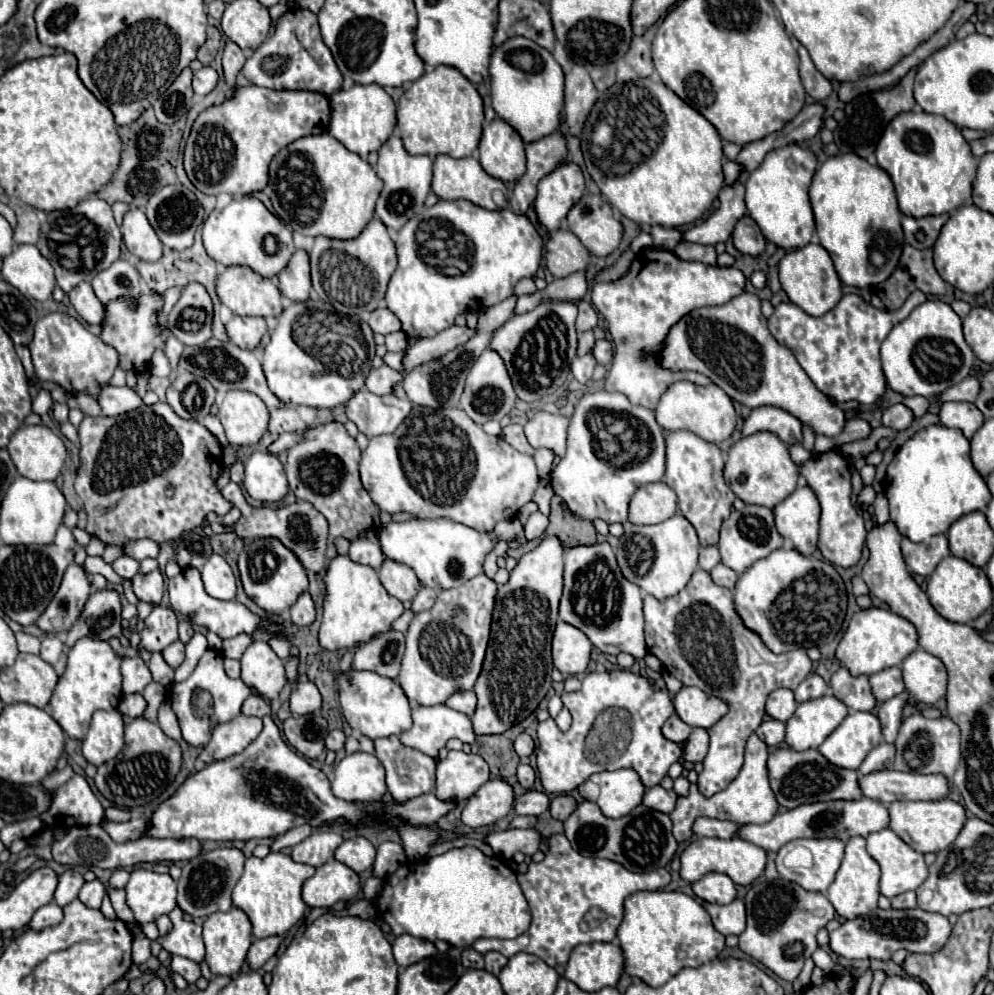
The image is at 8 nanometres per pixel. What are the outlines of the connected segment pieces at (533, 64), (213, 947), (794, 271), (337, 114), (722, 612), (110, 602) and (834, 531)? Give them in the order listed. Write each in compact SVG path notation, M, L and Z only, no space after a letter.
M509 38L505 44L495 48L491 56L491 98L495 112L507 120L525 142L549 136L559 126L563 110L563 70L557 60L527 38Z
M231 908L227 912L215 912L211 916L207 916L207 920L203 922L203 944L205 944L205 962L209 964L211 972L215 976L223 974L223 976L235 976L239 974L247 950L253 942L253 934L251 934L251 922L247 918L247 914L239 908Z
M807 244L803 248L787 252L779 262L779 280L789 300L803 308L811 316L823 316L841 300L841 280L831 262L831 256L821 244Z
M355 84L349 90L339 90L333 96L329 96L329 102L331 102L329 134L337 138L345 148L359 154L363 160L367 160L369 152L379 150L395 130L397 124L395 102L379 84L369 86Z
M699 568L695 570L695 574L691 576L689 584L687 584L679 594L675 594L675 596L671 596L671 598L665 598L663 602L657 600L657 598L653 598L651 594L643 592L643 612L645 612L645 638L647 638L647 648L649 648L651 654L655 654L655 656L663 662L663 668L665 668L669 674L673 674L677 680L681 680L685 686L697 686L697 688L701 688L703 692L711 694L711 696L721 696L721 698L729 704L727 716L723 716L715 726L709 728L711 746L709 746L707 758L703 760L703 772L699 774L699 782L697 782L697 784L699 784L699 790L701 790L705 796L713 796L715 792L727 788L729 782L739 774L739 770L741 770L741 766L743 766L743 750L745 750L745 742L747 742L747 738L755 732L755 728L763 722L763 716L765 716L765 700L767 700L767 696L769 696L773 690L777 690L777 688L795 690L795 688L807 678L807 674L811 672L811 660L809 660L809 656L807 656L805 650L791 650L791 652L783 652L783 654L773 654L773 652L763 644L763 640L759 638L759 634L755 634L753 630L747 630L747 626L743 626L743 620L739 618L739 614L737 614L737 610L735 610L735 604L733 604L733 592L731 592L729 588L717 586L717 584L713 582L711 574L705 572L705 570L699 570Z
M113 588L93 590L79 620L69 630L67 646L71 648L83 636L109 640L113 634L121 636L121 596Z
M825 452L819 458L801 464L801 474L807 478L807 484L815 490L821 504L821 528L817 546L825 560L843 568L855 566L859 562L867 534L863 518L851 504L851 472L853 462L837 452Z

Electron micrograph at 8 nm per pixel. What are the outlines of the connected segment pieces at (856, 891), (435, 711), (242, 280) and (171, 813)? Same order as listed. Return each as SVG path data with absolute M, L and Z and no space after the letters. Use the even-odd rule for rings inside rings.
M855 836L845 846L845 858L841 862L841 868L837 870L837 876L833 884L827 890L827 898L835 906L837 914L845 920L857 918L861 914L869 914L877 908L879 898L879 864L867 854L865 850L865 838Z
M415 706L413 708L413 726L405 730L399 740L415 750L425 752L427 756L437 758L439 750L445 748L447 740L459 738L465 744L475 742L475 732L467 714L439 706Z
M229 266L217 278L219 300L239 316L279 316L281 292L279 288L261 274L247 266Z
M267 715L263 717L262 721L263 732L241 754L235 754L235 756L225 758L225 760L219 760L219 762L205 764L203 768L199 768L193 774L189 774L187 780L177 788L177 792L171 798L167 798L165 802L161 802L153 810L151 824L143 832L143 836L151 836L151 838L197 838L197 840L219 840L219 842L245 842L245 840L251 840L251 838L269 838L269 836L285 834L289 830L289 824L293 824L293 826L301 826L301 824L319 826L321 822L335 820L339 816L345 816L351 822L357 822L363 814L367 814L367 812L373 810L371 804L357 806L357 804L351 804L351 802L345 802L345 800L335 798L333 792L331 792L331 786L329 786L327 776L319 768L313 768L303 756L299 756L295 750L291 750L287 746L287 742L281 738L281 732L275 726L273 718ZM251 770L255 770L259 774L261 772L277 774L283 780L291 780L293 782L291 788L297 794L297 806L293 806L293 808L275 806L265 796L255 796L253 790L257 786L253 782L247 782L247 774Z

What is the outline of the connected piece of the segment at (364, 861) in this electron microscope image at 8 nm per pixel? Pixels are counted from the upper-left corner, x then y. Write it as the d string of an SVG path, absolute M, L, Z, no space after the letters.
M353 836L347 838L337 850L335 850L335 858L343 864L347 864L349 868L353 868L357 874L369 870L375 862L375 846L363 838L363 836Z

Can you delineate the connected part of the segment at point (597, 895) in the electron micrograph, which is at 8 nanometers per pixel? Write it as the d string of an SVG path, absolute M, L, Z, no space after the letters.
M565 834L549 838L549 850L541 862L531 862L527 874L519 874L519 884L529 902L533 920L531 928L513 938L479 938L473 948L481 954L489 950L501 952L511 958L519 952L535 954L549 966L567 964L569 952L579 944L589 942L611 942L617 936L617 928L623 920L623 902L627 896L639 890L659 890L671 882L665 868L653 870L651 874L635 874L619 862L605 858L587 858L571 848Z

